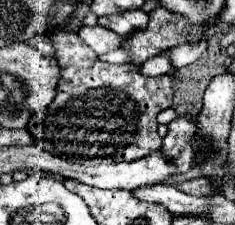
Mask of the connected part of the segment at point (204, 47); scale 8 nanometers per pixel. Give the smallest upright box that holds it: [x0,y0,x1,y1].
[172,42,210,68]

